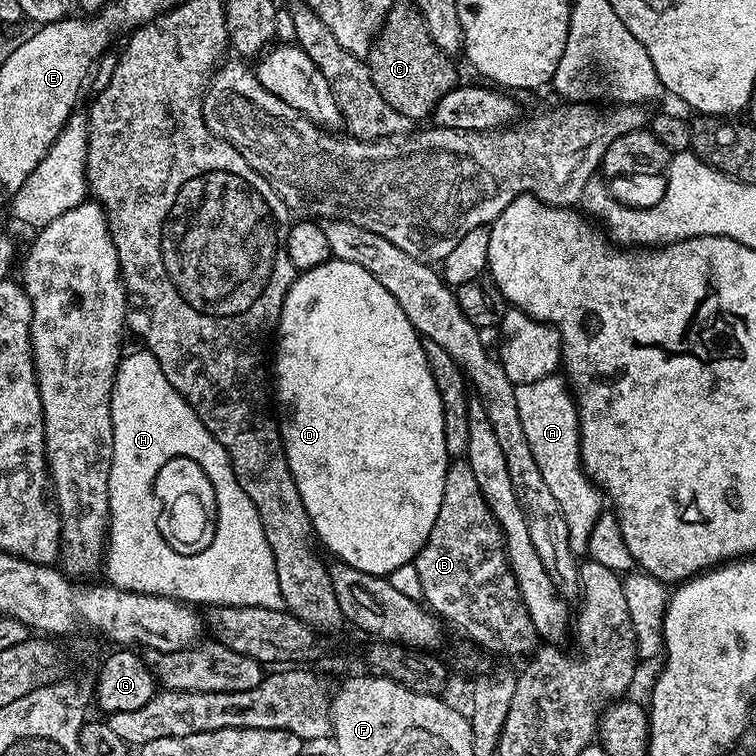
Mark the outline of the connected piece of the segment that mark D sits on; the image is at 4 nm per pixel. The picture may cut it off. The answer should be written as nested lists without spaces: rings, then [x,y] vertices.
[[[333,258],[322,266],[303,269],[292,281],[282,302],[278,339],[274,344],[274,408],[278,413],[280,437],[290,474],[298,486],[302,506],[306,506],[306,514],[312,520],[317,541],[323,547],[325,544],[339,563],[354,566],[354,570],[362,570],[366,574],[387,577],[402,565],[413,563],[426,538],[430,538],[430,530],[434,530],[434,518],[438,518],[438,510],[442,506],[450,463],[442,418],[442,398],[438,394],[434,374],[430,374],[430,366],[426,362],[424,340],[410,318],[402,314],[402,306],[398,306],[394,294],[390,294],[390,290],[386,290],[386,286],[382,286],[382,282],[378,282],[370,270],[362,270],[362,266],[354,266],[354,262]]]

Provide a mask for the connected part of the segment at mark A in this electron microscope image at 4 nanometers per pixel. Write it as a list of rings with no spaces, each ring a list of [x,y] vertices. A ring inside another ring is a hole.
[[[553,374],[546,378],[538,378],[538,382],[517,384],[514,399],[518,401],[518,414],[522,418],[522,430],[526,433],[526,442],[530,442],[530,451],[534,453],[534,462],[538,462],[546,487],[554,494],[558,506],[562,506],[562,514],[566,514],[566,530],[570,530],[570,550],[577,554],[588,551],[590,533],[594,530],[594,522],[598,522],[600,513],[605,511],[606,500],[601,489],[592,483],[584,464],[580,461],[580,415],[576,409],[575,395],[565,377]]]

